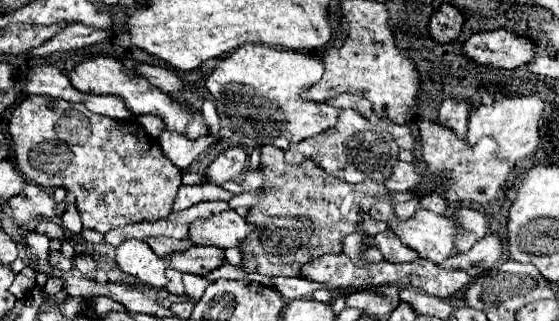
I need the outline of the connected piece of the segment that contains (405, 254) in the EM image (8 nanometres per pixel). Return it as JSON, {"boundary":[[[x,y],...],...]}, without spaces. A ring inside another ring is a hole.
{"boundary":[[[382,232],[374,236],[374,246],[384,254],[388,262],[408,262],[418,258],[416,252],[412,252],[412,248],[402,244],[398,236],[392,236],[392,232]]]}

